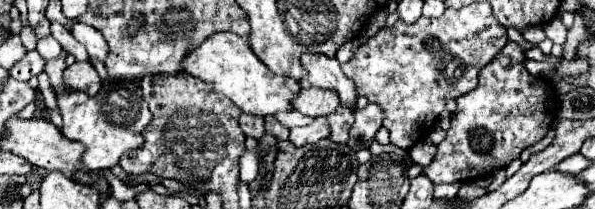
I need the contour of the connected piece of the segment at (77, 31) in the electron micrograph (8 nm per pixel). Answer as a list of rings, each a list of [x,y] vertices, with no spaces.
[[[76,22],[72,26],[72,36],[86,46],[90,58],[98,58],[98,60],[104,60],[106,58],[106,52],[108,52],[108,44],[104,40],[104,36],[96,30],[96,28],[90,28],[86,24],[80,24]]]

